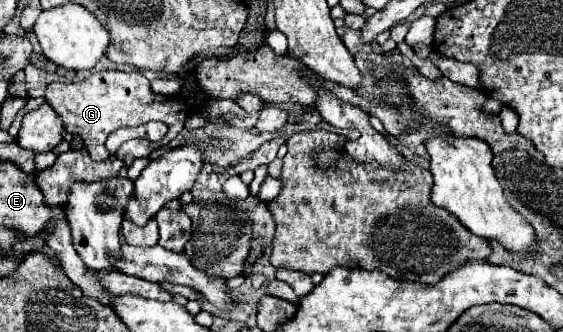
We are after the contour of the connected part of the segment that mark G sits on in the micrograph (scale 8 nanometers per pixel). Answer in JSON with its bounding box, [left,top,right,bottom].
[44,71,190,167]

